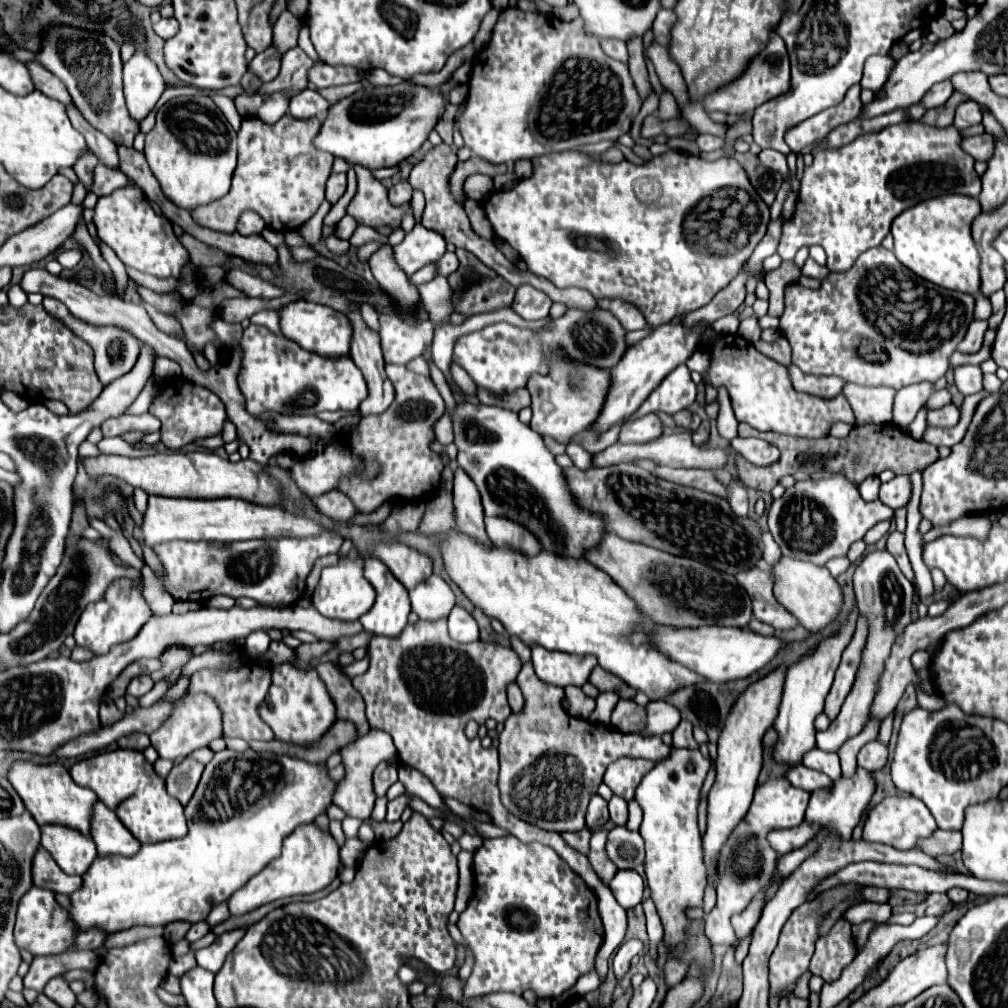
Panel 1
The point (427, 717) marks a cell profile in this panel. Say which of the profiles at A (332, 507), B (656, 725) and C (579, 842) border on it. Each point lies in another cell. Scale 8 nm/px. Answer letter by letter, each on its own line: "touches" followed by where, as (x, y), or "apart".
A: apart
B: apart
C: touches (571, 846)

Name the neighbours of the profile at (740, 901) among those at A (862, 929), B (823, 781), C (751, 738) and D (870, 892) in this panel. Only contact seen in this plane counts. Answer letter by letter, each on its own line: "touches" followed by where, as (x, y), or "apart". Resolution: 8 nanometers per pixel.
A: apart
B: touches (794, 785)
C: touches (730, 833)
D: apart

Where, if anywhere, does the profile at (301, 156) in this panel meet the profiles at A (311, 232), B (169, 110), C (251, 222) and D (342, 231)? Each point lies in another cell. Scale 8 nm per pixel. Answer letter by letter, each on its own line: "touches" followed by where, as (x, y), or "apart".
A: touches (311, 216)
B: touches (231, 177)
C: touches (253, 211)
D: apart

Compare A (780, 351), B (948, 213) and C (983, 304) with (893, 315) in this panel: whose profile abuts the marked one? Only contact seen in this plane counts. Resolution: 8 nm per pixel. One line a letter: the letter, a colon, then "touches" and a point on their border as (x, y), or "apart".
A: touches (789, 345)
B: touches (928, 280)
C: touches (974, 307)

